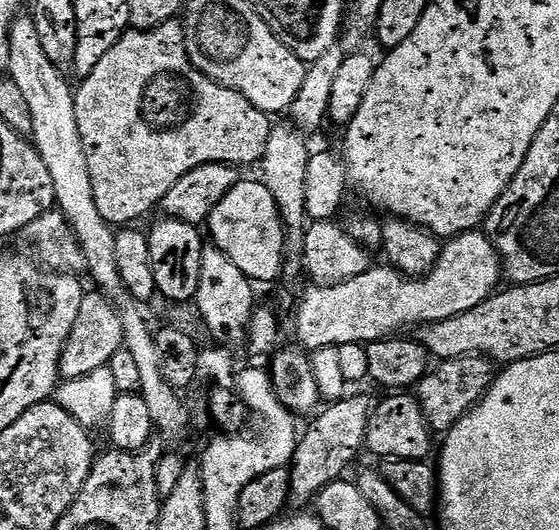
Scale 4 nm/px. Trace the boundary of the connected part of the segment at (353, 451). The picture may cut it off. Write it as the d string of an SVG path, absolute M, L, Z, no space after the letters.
M351 395L326 407L327 404L310 420L311 428L302 432L290 461L289 499L292 504L310 504L321 493L321 489L342 480L346 476L343 474L347 466L358 457L359 450L364 450L367 442L367 422L371 420L373 399L367 395Z

